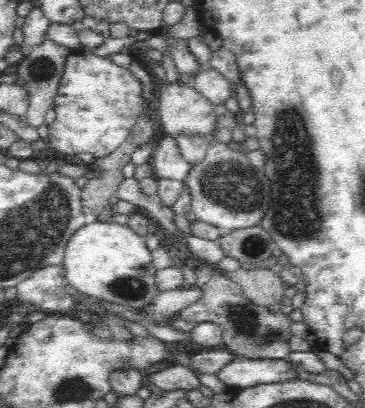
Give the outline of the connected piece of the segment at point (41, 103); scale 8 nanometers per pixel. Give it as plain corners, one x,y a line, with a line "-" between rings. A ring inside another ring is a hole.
44,40
39,46
34,47
30,54
23,56
17,65
17,76
25,81
24,89
28,93
27,113
25,114
26,124
38,128
45,122
46,112
53,105
62,74
64,72
67,58
75,53
66,46
56,42

